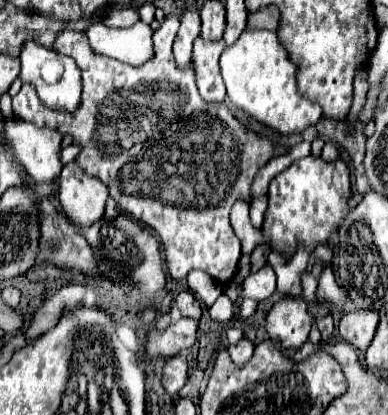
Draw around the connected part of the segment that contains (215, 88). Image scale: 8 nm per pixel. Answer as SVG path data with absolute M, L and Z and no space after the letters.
M198 37L194 41L194 71L196 71L196 85L204 101L208 103L222 103L226 97L224 81L220 77L218 57L224 51L224 41L204 41Z

